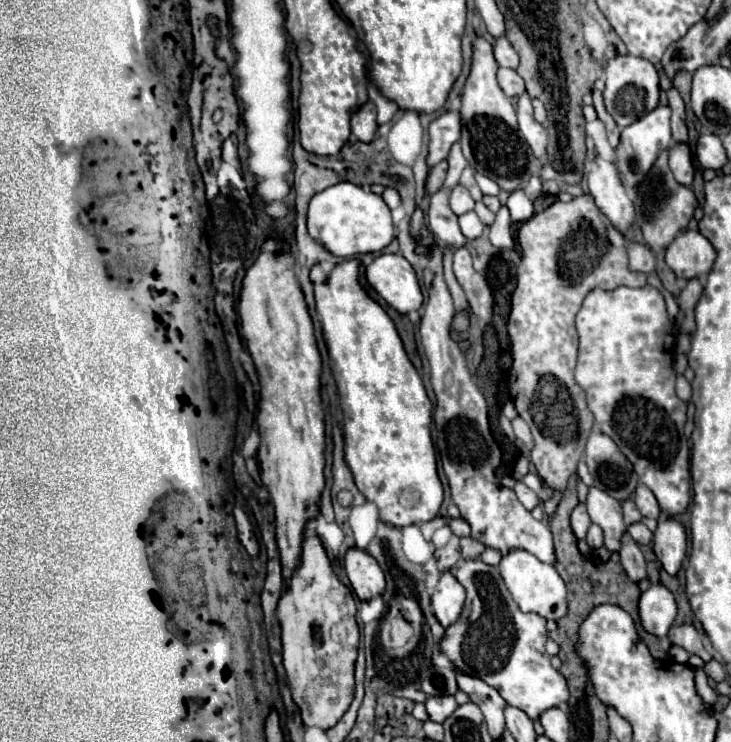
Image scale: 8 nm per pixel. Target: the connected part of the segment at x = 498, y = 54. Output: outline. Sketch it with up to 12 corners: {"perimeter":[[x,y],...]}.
{"perimeter":[[504,35],[496,37],[494,57],[500,67],[518,67],[518,55]]}

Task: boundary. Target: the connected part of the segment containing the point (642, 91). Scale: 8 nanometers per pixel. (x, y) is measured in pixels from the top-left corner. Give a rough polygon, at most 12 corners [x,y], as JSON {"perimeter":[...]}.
{"perimeter":[[646,59],[606,65],[604,105],[620,129],[658,105],[658,73]]}

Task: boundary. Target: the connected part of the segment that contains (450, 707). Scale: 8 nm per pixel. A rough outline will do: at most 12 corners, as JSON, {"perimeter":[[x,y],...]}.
{"perimeter":[[452,695],[428,697],[428,717],[442,723],[458,703]]}

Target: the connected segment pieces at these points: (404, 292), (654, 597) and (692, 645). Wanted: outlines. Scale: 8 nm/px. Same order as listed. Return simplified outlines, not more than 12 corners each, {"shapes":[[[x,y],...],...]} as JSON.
{"shapes":[[[378,255],[366,279],[398,313],[424,301],[402,255]],[[662,583],[640,595],[648,633],[664,637],[676,619],[676,601]],[[692,625],[672,627],[668,639],[690,655],[710,661],[702,635]]]}

